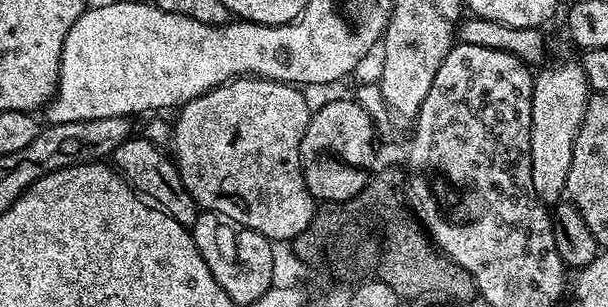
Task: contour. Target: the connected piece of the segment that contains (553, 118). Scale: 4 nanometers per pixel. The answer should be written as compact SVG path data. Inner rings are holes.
M577 60L554 61L551 65L543 64L542 69L533 74L534 90L532 91L532 127L530 128L530 158L532 159L532 187L547 205L557 204L563 198L568 183L568 171L572 167L572 155L576 135L582 126L584 111L592 96L589 79Z

